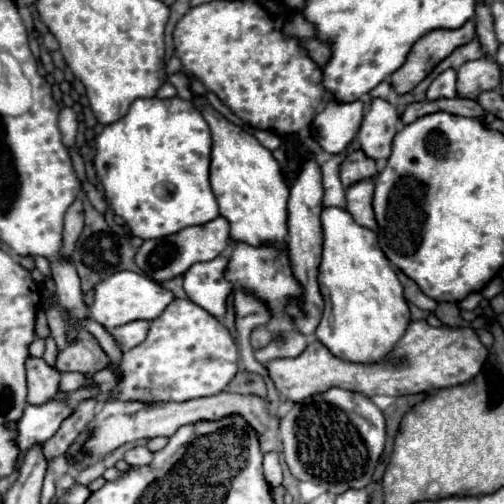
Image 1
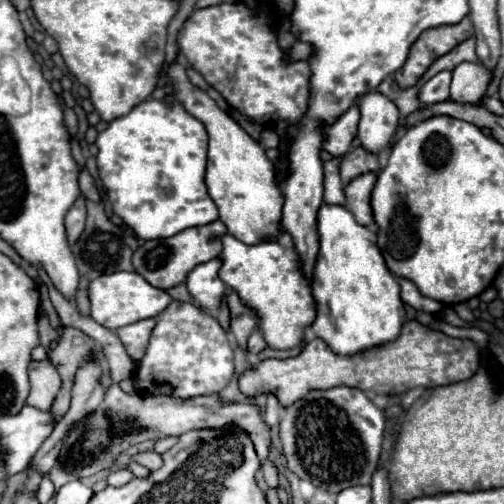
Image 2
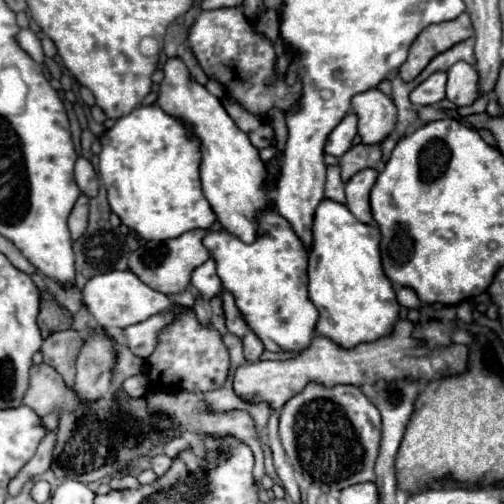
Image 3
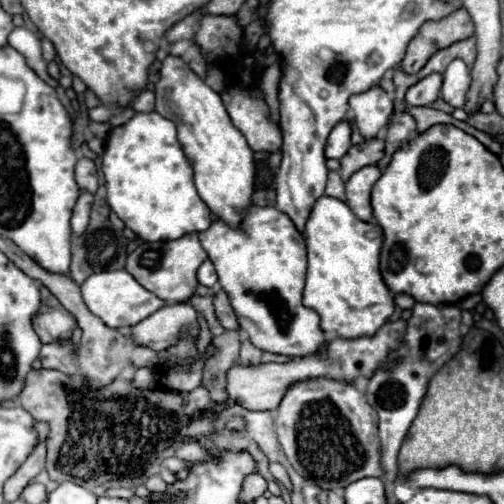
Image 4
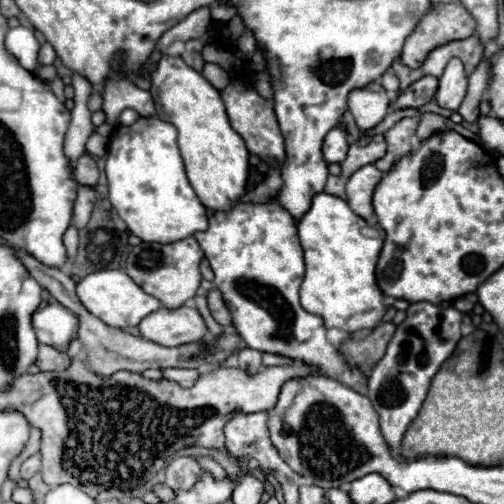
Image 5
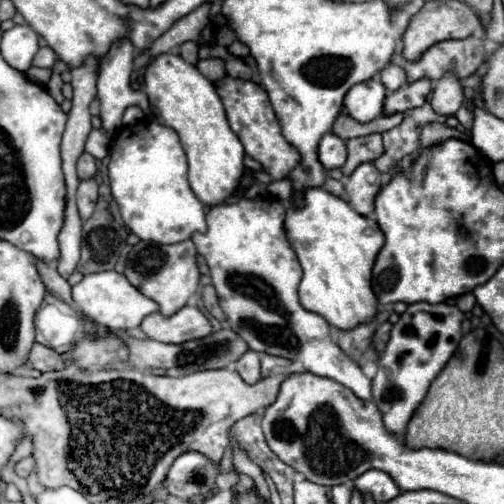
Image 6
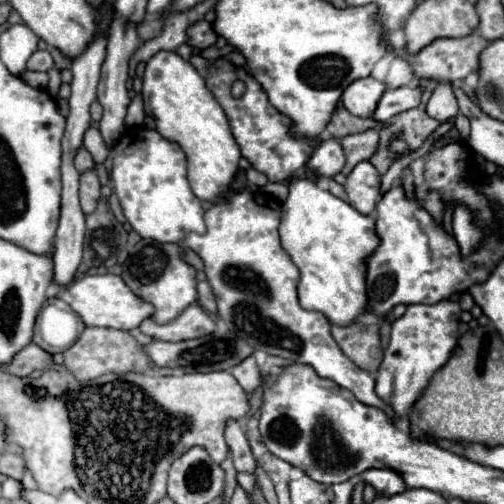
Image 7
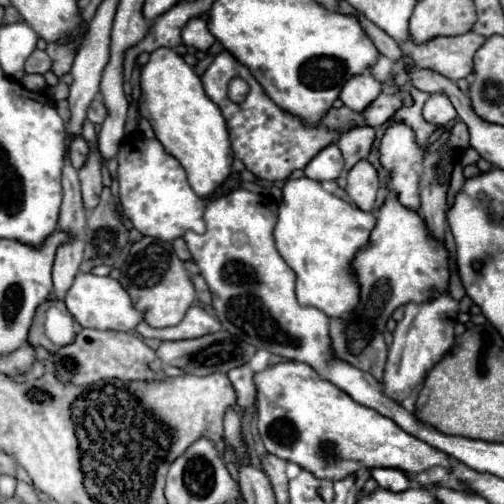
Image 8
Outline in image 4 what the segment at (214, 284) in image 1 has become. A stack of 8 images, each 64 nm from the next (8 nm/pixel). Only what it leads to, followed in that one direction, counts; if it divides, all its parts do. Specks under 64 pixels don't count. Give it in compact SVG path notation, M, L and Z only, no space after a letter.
M210 260L202 262L202 266L198 268L198 274L196 274L196 280L198 280L200 286L206 286L206 288L212 288L218 282L216 270L214 270L214 266L212 266Z

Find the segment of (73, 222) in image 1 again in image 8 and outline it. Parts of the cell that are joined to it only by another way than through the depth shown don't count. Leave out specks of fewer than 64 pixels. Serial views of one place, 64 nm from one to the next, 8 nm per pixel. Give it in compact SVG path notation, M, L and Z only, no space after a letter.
M96 148L90 150L90 158L84 164L84 168L78 170L80 174L80 184L82 184L82 202L86 210L96 208L102 192L102 174L100 174L102 162L100 162L100 152Z

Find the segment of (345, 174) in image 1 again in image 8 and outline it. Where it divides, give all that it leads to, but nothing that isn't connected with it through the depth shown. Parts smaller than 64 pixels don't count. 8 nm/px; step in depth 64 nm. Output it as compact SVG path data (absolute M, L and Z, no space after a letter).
M358 126L358 128L352 128L348 132L344 132L340 138L338 138L338 148L342 150L342 156L346 160L346 166L344 170L350 170L356 162L364 160L368 154L370 154L370 148L374 144L374 138L376 138L376 132L372 126Z

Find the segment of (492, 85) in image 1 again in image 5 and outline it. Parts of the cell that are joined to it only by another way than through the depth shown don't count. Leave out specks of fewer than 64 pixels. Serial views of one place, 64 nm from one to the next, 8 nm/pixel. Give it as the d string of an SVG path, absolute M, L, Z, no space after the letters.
M452 58L440 76L440 86L436 92L436 100L442 108L458 110L464 96L466 96L466 86L468 86L468 76L464 70L464 64L458 58Z

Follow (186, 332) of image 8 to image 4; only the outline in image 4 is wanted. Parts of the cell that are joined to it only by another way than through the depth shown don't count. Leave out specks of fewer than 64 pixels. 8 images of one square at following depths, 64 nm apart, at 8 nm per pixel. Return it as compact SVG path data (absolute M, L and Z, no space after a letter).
M168 304L132 326L132 340L140 346L164 350L174 344L182 332L198 332L198 314L190 304Z

